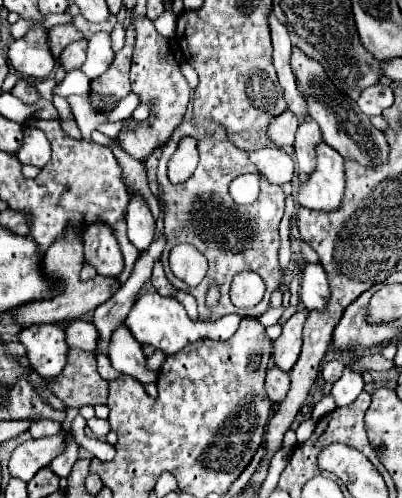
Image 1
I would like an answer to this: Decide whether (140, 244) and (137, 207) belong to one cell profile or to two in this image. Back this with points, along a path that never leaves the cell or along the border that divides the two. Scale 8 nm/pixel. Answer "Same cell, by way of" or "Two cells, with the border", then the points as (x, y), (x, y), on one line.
Same cell, by way of (134, 226)

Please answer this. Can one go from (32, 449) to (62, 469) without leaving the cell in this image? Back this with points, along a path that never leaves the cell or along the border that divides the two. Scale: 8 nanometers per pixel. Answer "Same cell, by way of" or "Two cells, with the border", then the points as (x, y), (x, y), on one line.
Two cells, with the border (49, 465), (53, 461), (53, 458), (56, 458), (64, 450), (64, 437), (66, 432)

